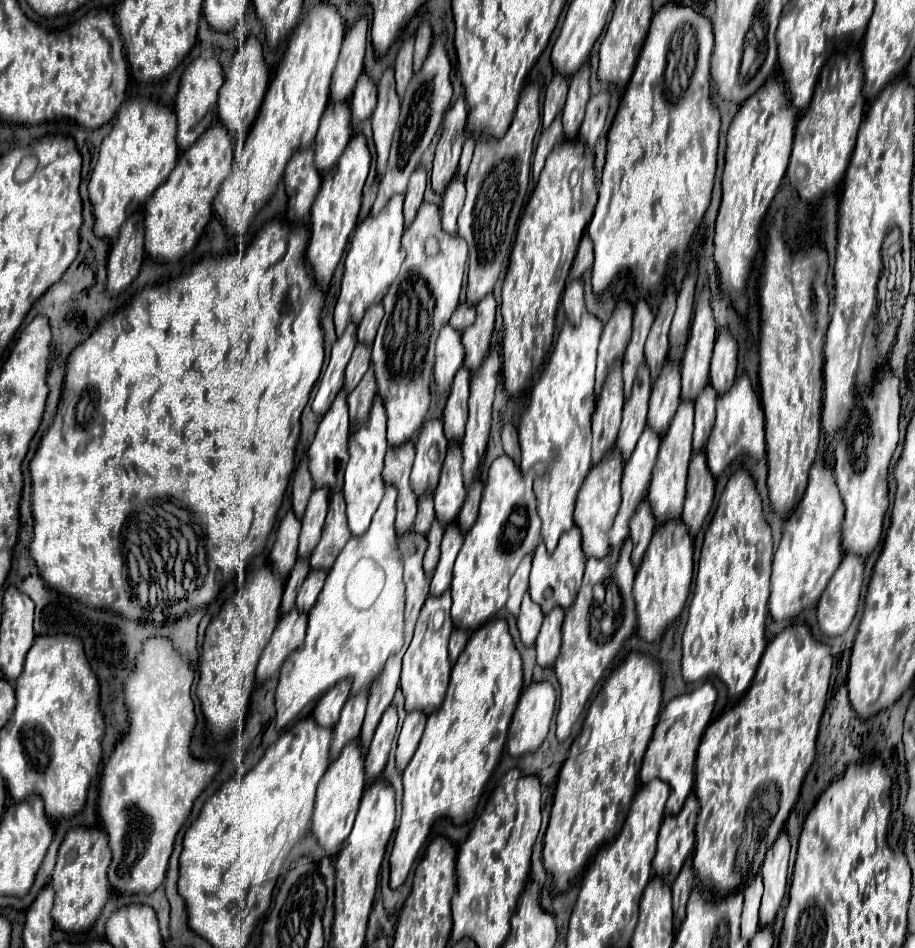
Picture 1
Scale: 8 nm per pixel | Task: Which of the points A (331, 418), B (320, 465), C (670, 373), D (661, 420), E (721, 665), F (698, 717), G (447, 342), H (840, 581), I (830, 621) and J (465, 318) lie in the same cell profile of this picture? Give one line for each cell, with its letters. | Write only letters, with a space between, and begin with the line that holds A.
A B
C D
E
F
G
H I
J

